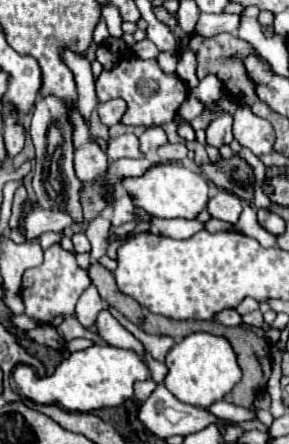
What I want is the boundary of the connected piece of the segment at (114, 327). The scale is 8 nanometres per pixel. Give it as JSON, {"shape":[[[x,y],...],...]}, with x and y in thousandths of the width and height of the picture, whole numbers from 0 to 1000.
{"shape":[[[370,698],[343,703],[343,712],[336,712],[336,739],[343,739],[343,752],[356,757],[356,766],[370,775],[412,779],[412,784],[433,784],[433,788],[460,788],[488,806],[502,802],[495,775],[453,748],[439,748]]]}

